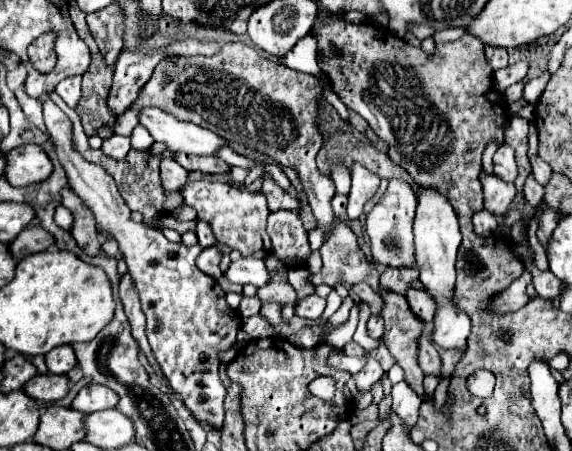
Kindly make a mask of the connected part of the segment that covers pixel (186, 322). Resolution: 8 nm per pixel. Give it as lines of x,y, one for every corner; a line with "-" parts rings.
46,99
42,107
44,123
58,151
58,159
68,175
70,189
94,213
100,229
118,241
120,251
126,257
128,271
136,283
142,311
146,315
146,337
168,385
180,395
196,421
208,423
210,429
220,431
224,423
226,399
226,387
218,375
220,353
226,353
234,345
242,327
242,317
238,311
228,307
226,293
218,281
196,267
196,257
202,251
200,245
186,247
184,243
172,243
158,229
132,221
130,209
122,199
112,175
100,169
100,165
84,161
74,151
70,135
72,125
68,117
50,99

